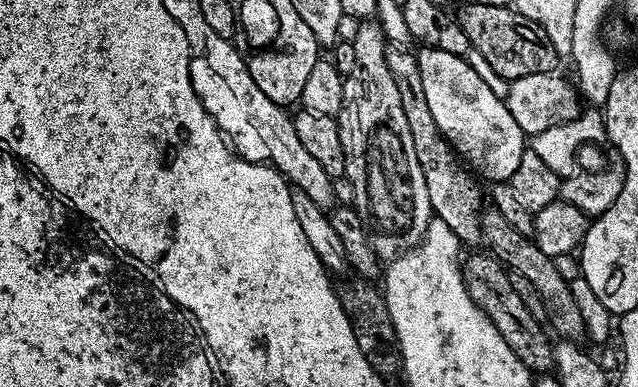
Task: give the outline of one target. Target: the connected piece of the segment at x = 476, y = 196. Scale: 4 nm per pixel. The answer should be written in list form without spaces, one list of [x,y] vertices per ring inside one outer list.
[[[393,45],[386,50],[385,56],[387,69],[391,69],[399,85],[399,97],[403,97],[403,113],[407,117],[407,126],[411,129],[411,137],[415,141],[415,157],[419,157],[419,169],[423,169],[433,215],[447,221],[447,229],[451,229],[451,233],[455,233],[455,237],[460,239],[462,244],[480,244],[483,202],[481,203],[481,191],[477,188],[478,180],[463,166],[462,160],[453,150],[452,144],[445,139],[427,107],[416,54],[408,46]]]

